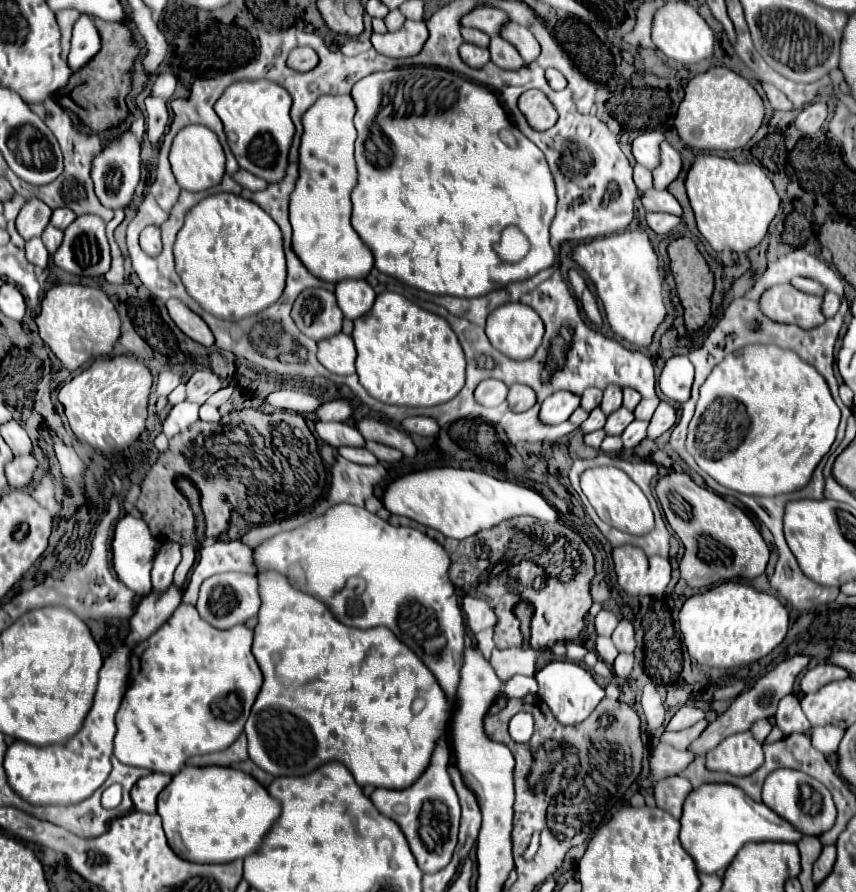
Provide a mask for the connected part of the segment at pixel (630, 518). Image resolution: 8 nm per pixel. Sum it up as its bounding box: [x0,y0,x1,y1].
[580,466,654,536]

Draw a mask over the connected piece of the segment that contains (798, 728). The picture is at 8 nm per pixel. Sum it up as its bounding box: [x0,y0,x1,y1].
[778,694,810,734]

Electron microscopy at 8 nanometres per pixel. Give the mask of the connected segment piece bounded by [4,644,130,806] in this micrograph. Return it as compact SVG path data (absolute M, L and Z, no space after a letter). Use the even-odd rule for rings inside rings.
M122 644L112 650L112 654L104 660L100 670L100 682L96 688L94 704L82 724L82 728L68 738L64 744L50 746L30 746L28 742L16 740L8 746L4 756L4 770L8 776L8 784L22 794L30 804L46 806L46 804L78 804L86 800L94 790L98 790L110 774L110 758L112 758L112 740L116 734L114 714L122 702L122 696L128 686L130 672L130 646Z

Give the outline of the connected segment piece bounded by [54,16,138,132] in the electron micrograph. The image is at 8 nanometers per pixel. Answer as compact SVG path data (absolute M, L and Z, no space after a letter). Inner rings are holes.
M90 16L90 20L98 28L102 48L80 72L74 72L70 76L70 82L62 90L58 90L54 98L62 108L74 112L92 132L102 132L118 126L128 116L124 98L130 92L130 70L138 54L138 48L132 44L130 32L122 24L106 22L94 16Z

